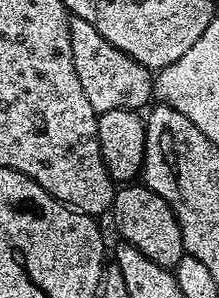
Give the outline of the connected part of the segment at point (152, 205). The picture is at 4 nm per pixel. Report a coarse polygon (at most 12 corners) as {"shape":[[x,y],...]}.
{"shape":[[140,182],[117,187],[119,239],[172,270],[186,255],[174,210]]}

